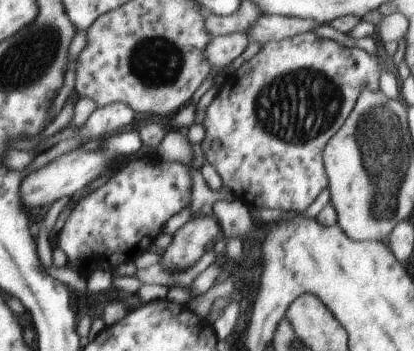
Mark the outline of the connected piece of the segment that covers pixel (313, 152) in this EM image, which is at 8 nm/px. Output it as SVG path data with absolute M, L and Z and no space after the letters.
M309 32L297 37L271 40L262 45L261 50L253 55L249 61L243 63L233 75L223 80L223 85L217 89L217 95L206 109L206 115L201 125L205 130L205 137L201 142L204 155L212 167L215 168L221 177L222 185L231 189L235 197L241 200L248 207L261 206L272 210L298 211L303 212L317 197L319 193L329 185L327 174L323 163L323 149L339 128L345 123L359 95L365 89L379 91L379 63L375 57L358 47L341 46L337 41L319 37L316 33Z

